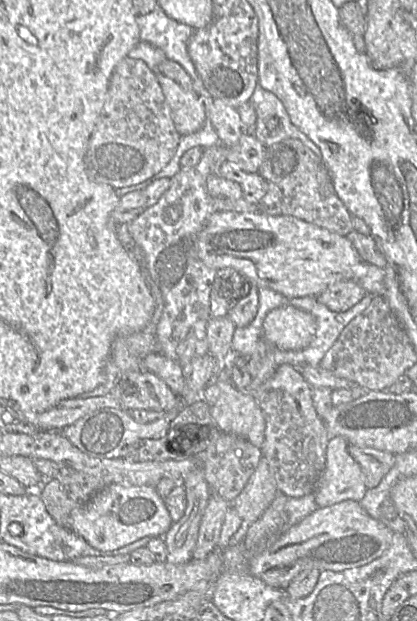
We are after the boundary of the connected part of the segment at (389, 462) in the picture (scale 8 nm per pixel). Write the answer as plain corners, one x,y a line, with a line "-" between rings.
350,445
349,453
359,464
368,489
376,487
396,462
394,454
374,448

